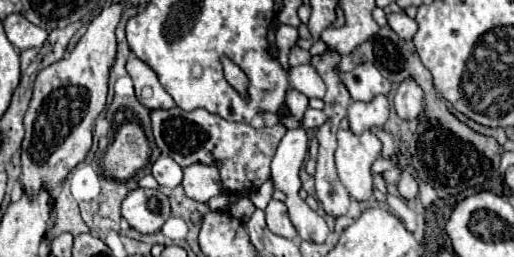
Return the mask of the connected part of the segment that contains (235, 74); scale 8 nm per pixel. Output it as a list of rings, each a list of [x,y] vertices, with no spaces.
[[[227,57],[221,59],[221,65],[223,65],[223,73],[225,73],[227,83],[229,83],[235,91],[239,91],[239,95],[243,95],[243,99],[247,99],[247,87],[249,87],[247,75],[245,75],[231,59],[227,59]]]

